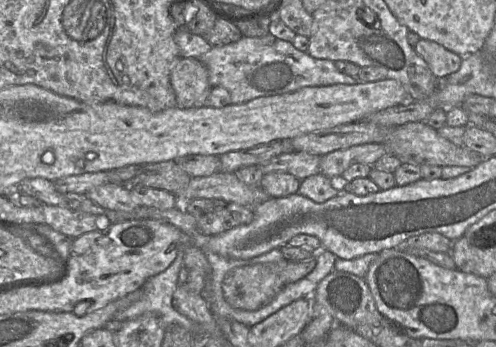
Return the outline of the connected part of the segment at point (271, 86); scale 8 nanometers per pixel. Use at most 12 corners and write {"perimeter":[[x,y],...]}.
{"perimeter":[[245,37],[198,58],[231,104],[352,85],[328,59]]}

